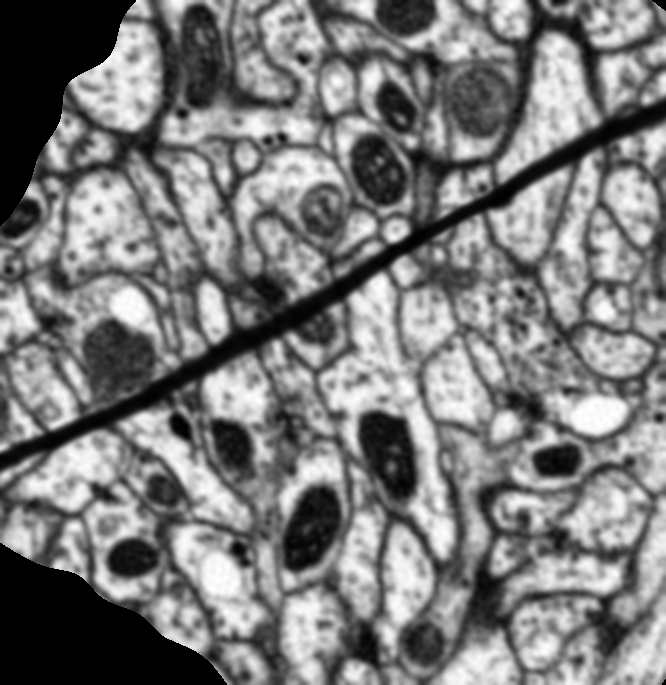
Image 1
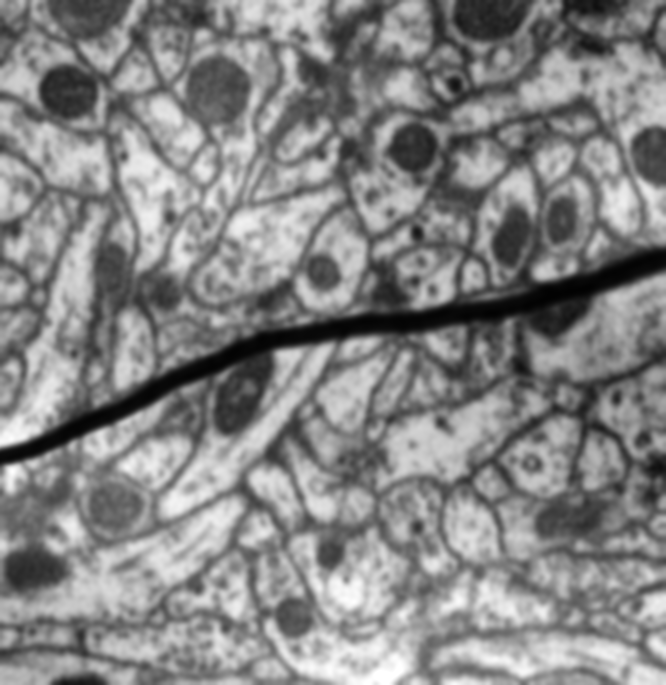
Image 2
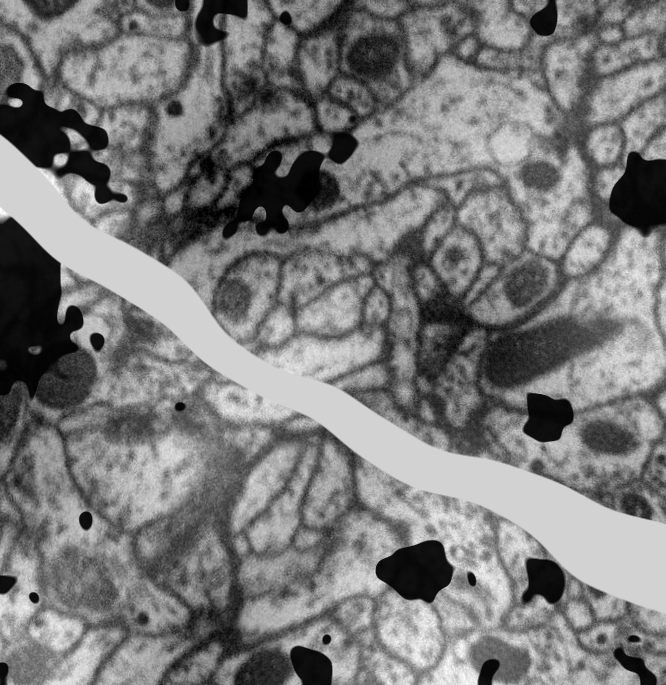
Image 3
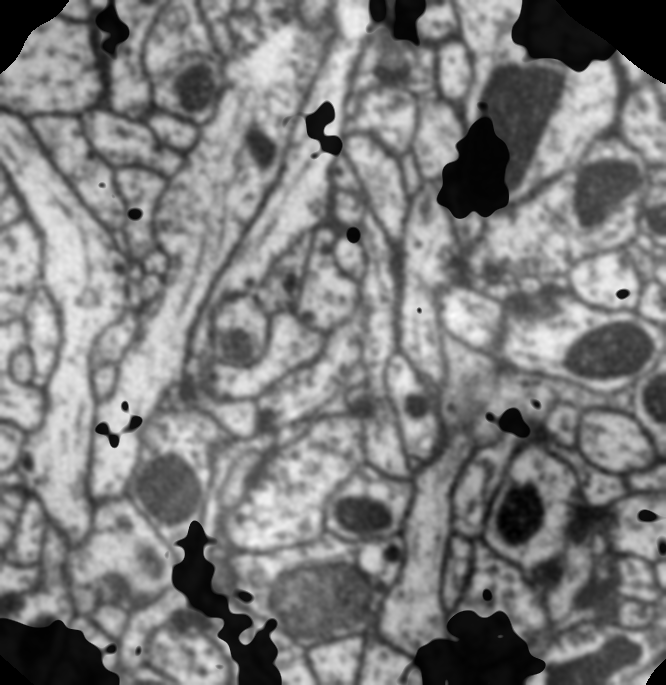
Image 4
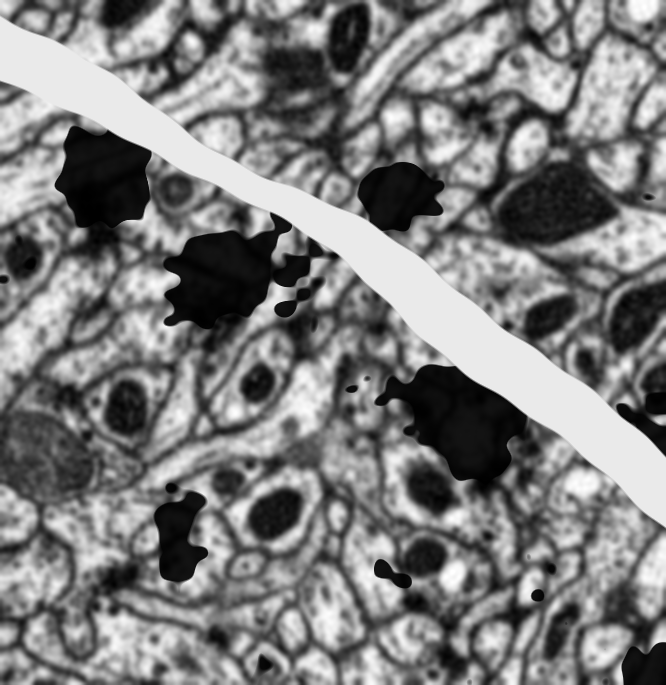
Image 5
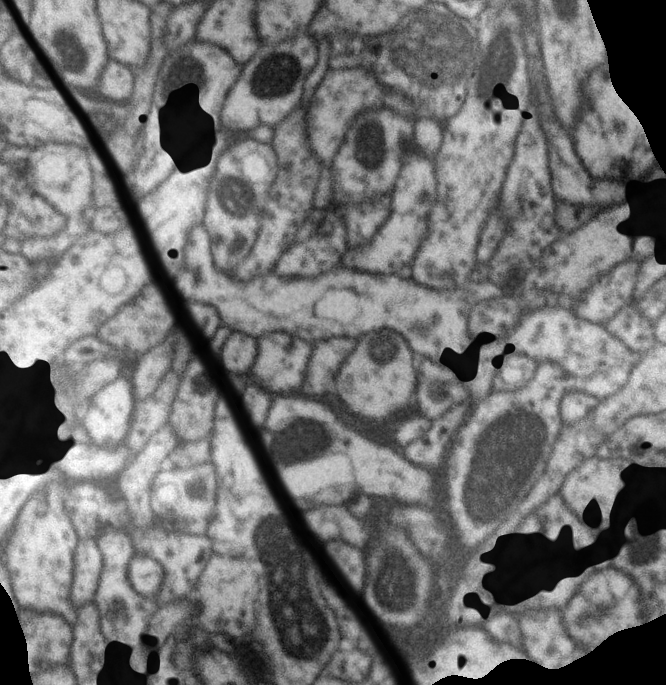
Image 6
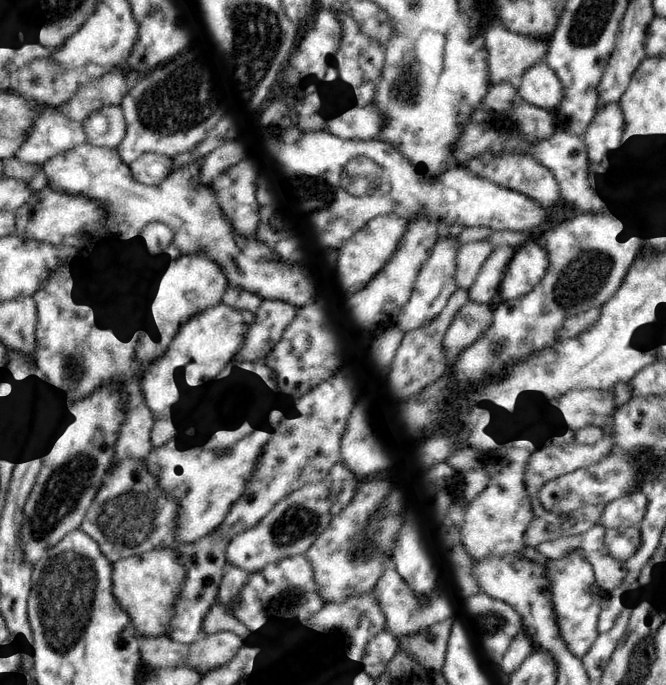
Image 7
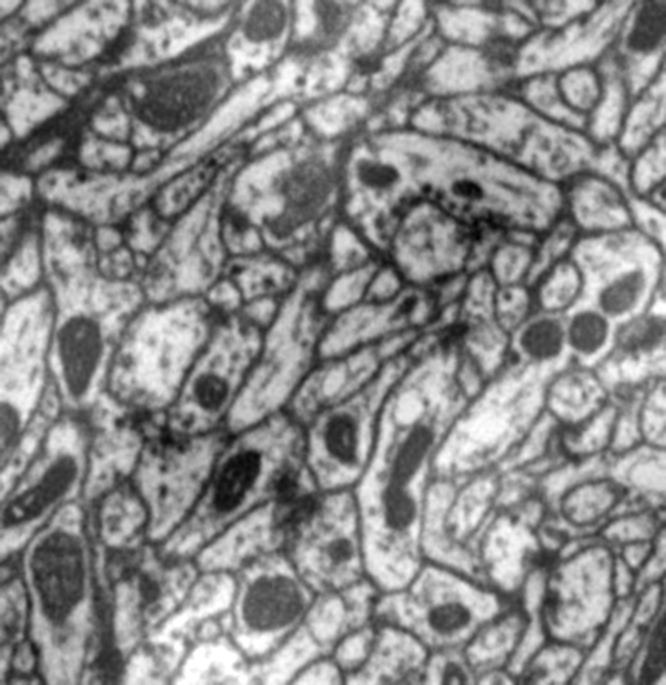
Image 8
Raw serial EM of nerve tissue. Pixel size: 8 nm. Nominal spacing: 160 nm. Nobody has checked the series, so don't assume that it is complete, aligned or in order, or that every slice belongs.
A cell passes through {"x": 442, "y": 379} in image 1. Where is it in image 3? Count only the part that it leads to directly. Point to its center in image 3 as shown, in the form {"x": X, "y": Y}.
{"x": 274, "y": 530}

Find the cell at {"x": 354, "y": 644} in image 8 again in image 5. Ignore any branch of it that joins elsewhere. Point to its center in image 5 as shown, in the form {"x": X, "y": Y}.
{"x": 293, "y": 634}

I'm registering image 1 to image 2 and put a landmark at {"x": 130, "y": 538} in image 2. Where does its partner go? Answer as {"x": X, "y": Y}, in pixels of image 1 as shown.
{"x": 452, "y": 658}

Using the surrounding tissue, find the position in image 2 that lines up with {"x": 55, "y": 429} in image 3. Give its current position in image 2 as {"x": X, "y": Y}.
{"x": 151, "y": 346}

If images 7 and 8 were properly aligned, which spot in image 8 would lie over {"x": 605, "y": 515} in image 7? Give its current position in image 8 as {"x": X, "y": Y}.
{"x": 628, "y": 526}

